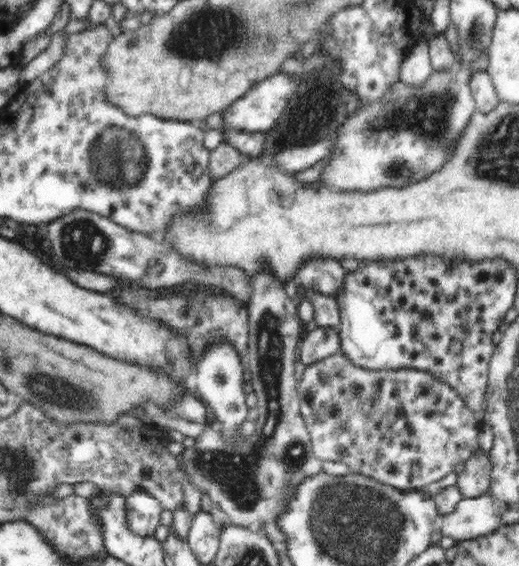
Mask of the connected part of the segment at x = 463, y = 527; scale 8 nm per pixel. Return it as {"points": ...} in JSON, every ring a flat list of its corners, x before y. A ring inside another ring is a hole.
{"points":[[488,491,479,498,461,499,453,512,439,516,437,528,440,528,441,536,449,536,449,538,453,538,458,542,489,534,500,526,503,526,503,524,500,522,493,497]]}

